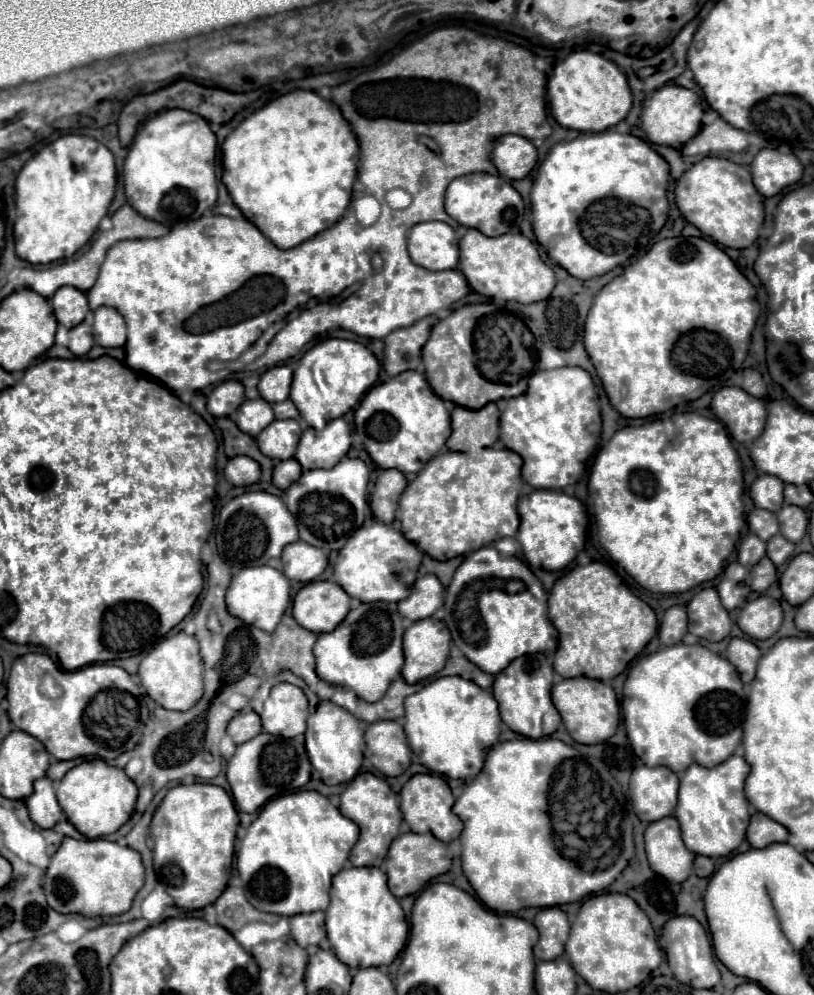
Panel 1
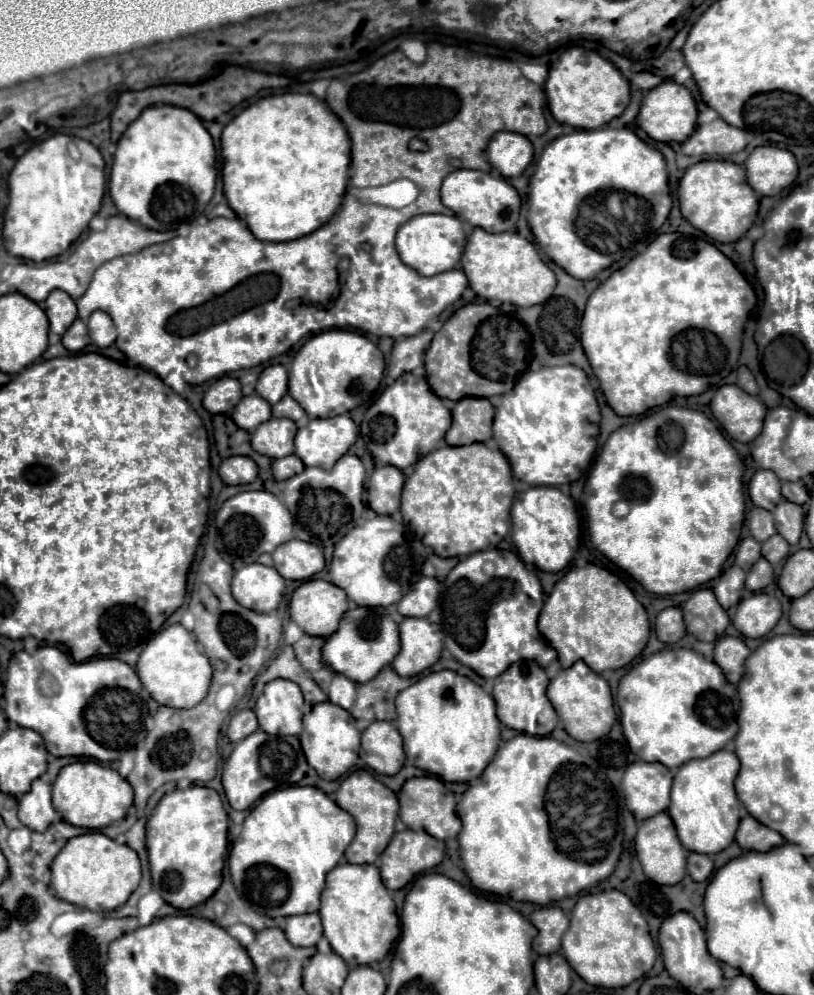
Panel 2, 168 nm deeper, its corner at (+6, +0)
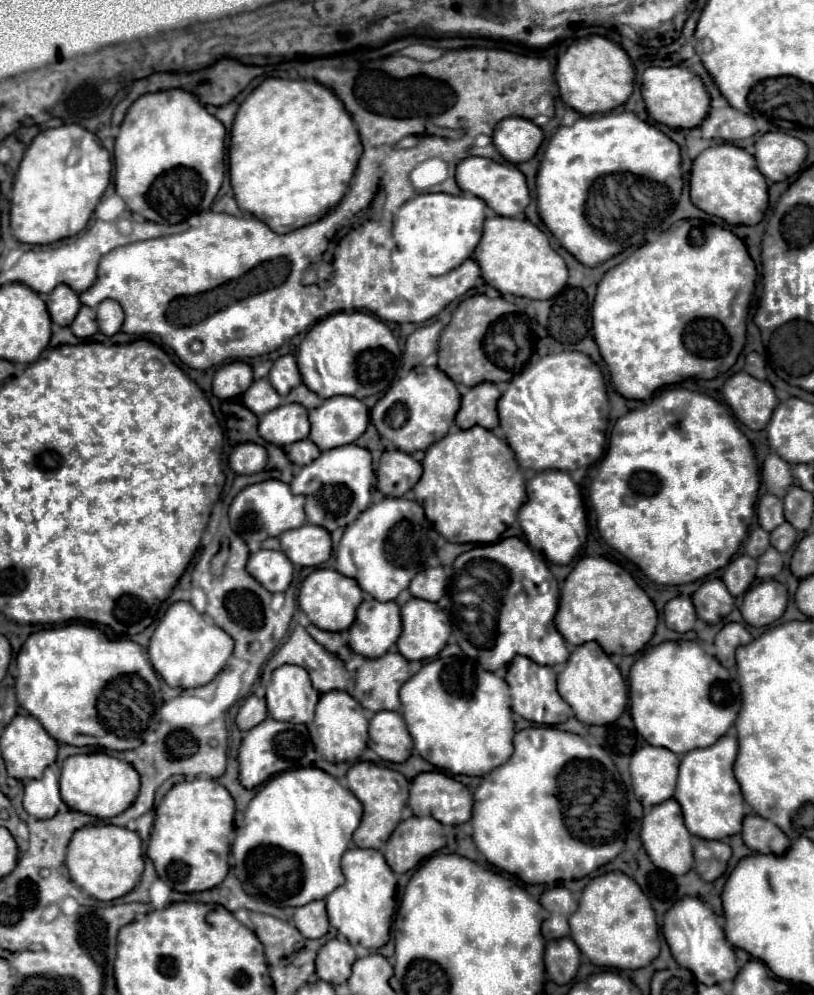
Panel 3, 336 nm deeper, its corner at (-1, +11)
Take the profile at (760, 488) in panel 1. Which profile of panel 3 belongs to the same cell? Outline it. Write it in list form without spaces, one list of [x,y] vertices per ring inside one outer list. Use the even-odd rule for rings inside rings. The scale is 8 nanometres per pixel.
[[[770,453],[762,465],[762,481],[766,483],[768,493],[784,497],[788,487],[792,485],[790,465],[784,459],[780,459],[776,453]]]

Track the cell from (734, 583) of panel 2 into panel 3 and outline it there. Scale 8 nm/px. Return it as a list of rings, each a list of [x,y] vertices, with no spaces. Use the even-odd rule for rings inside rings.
[[[740,555],[732,559],[732,563],[726,567],[722,581],[728,587],[728,591],[736,597],[736,595],[746,593],[746,589],[754,581],[754,573],[756,573],[756,559],[748,555]]]

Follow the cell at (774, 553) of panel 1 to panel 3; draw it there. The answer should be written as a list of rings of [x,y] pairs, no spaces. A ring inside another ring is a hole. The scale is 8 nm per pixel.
[[[782,523],[780,527],[776,527],[776,529],[770,533],[770,543],[772,543],[772,547],[776,547],[780,553],[784,553],[784,551],[792,549],[792,545],[796,543],[796,537],[798,537],[796,529],[794,529],[792,525],[788,525],[788,523]]]

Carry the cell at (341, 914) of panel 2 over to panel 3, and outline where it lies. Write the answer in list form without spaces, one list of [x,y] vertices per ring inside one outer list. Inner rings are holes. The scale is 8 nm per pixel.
[[[348,849],[342,857],[342,873],[346,883],[334,889],[324,901],[328,909],[330,925],[344,935],[350,945],[364,945],[368,949],[380,949],[390,941],[392,915],[396,909],[396,875],[388,869],[384,855],[376,849]]]

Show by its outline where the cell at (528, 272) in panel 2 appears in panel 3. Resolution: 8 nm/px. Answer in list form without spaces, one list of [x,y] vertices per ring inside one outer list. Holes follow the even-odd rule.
[[[486,219],[482,239],[474,249],[474,259],[480,265],[484,281],[502,295],[512,293],[528,299],[550,299],[566,285],[568,279],[564,259],[550,247],[548,237],[528,219]]]

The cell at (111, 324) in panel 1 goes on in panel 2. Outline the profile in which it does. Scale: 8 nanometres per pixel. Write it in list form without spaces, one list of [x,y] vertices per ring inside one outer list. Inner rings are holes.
[[[93,312],[93,316],[89,316],[87,320],[87,326],[89,326],[91,342],[97,344],[99,348],[111,346],[117,338],[115,324],[113,320],[109,320],[109,316],[105,316],[105,312]]]

